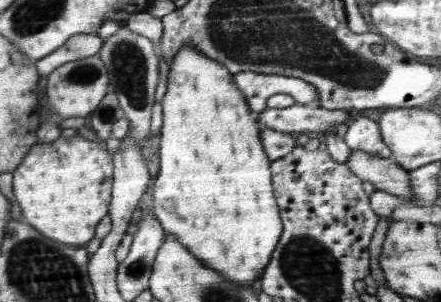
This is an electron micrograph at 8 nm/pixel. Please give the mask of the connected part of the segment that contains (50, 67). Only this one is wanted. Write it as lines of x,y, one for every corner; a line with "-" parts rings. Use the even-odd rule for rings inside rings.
81,32
80,36
71,36
54,52
38,59
36,68
41,77
48,76
53,70
63,64
98,54
102,45
103,40
101,38
96,37
93,39

